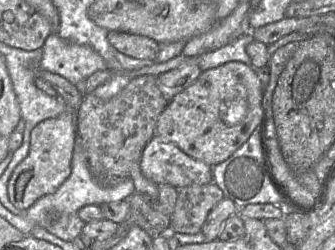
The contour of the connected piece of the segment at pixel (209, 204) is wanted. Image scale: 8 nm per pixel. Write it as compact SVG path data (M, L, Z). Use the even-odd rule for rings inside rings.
M213 182L177 189L175 210L170 216L172 232L196 234L213 208L224 198L221 189Z

